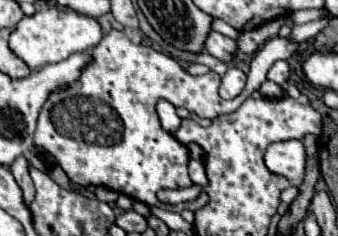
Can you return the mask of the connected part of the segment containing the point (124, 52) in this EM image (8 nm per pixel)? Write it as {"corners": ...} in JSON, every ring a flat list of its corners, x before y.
{"corners":[[112,29,90,51,92,63,82,69,82,85,76,85,76,89,56,89,50,93,40,111,40,129,34,133,34,143,52,153,68,179,76,185,104,185,116,193,124,193,136,201,174,213,182,213,184,209,196,211,208,203,206,193,202,193,196,201,180,205,162,205,156,199,158,189,180,189,192,185,188,177,190,153,186,145,162,129,156,111,158,101,164,99,174,107,204,113,208,119,232,113,266,81,268,69,278,59,290,59,296,47,298,45,294,41,282,37,266,41,264,47,252,57,252,69,248,71,244,91,238,97,224,101,218,95,218,73,210,71,206,75,190,75,170,55,158,53,140,43,132,43,124,31]]}

